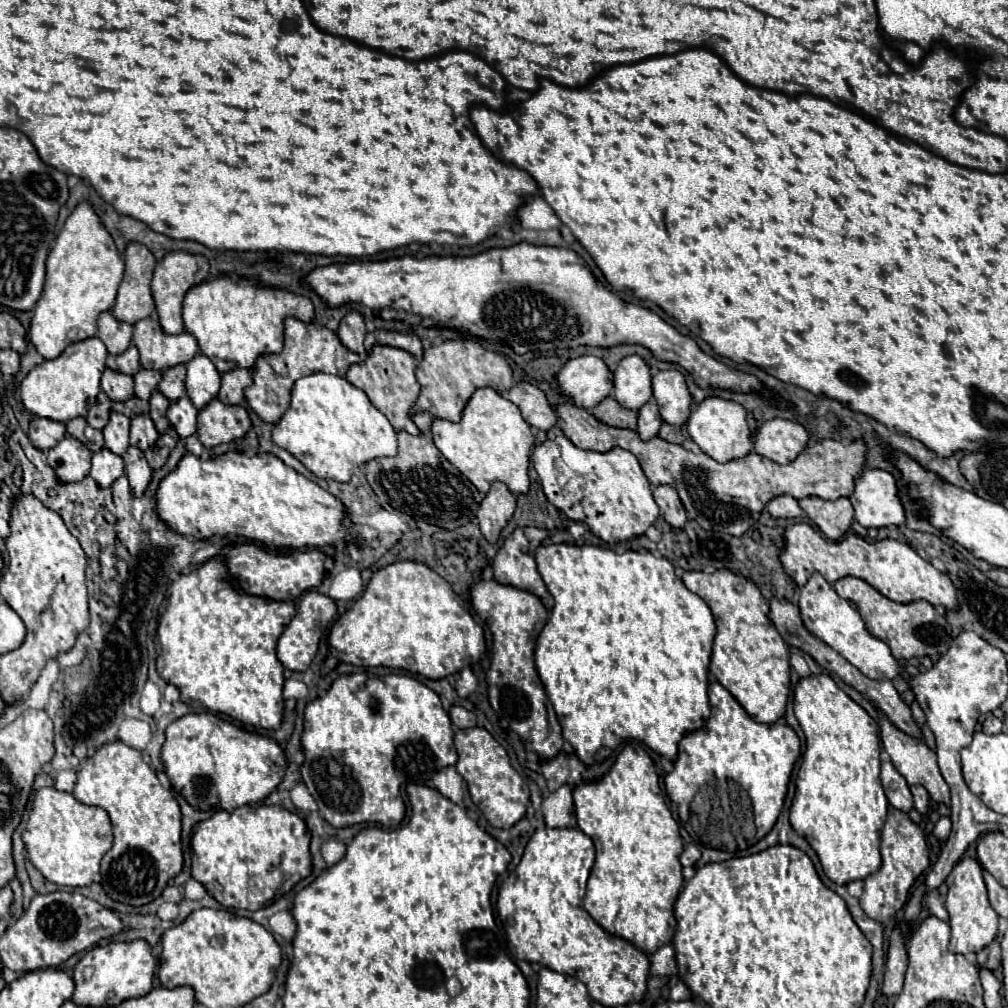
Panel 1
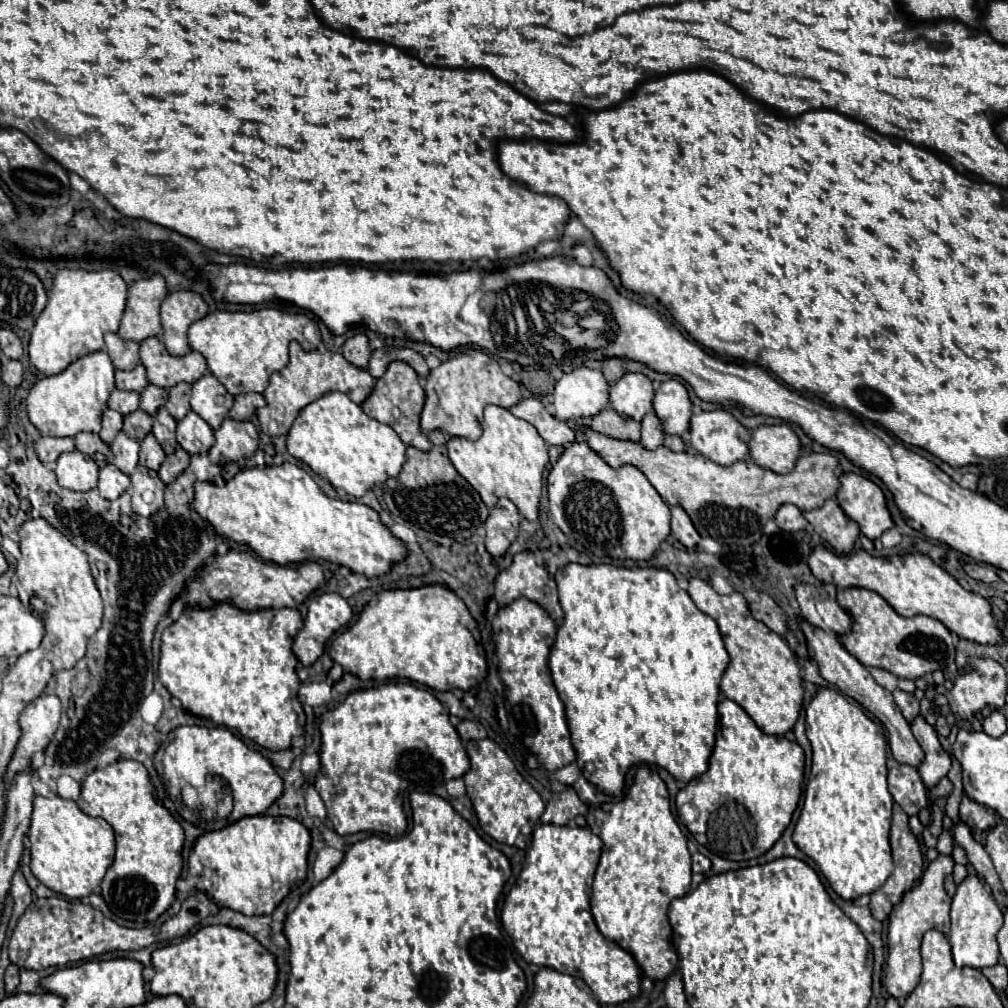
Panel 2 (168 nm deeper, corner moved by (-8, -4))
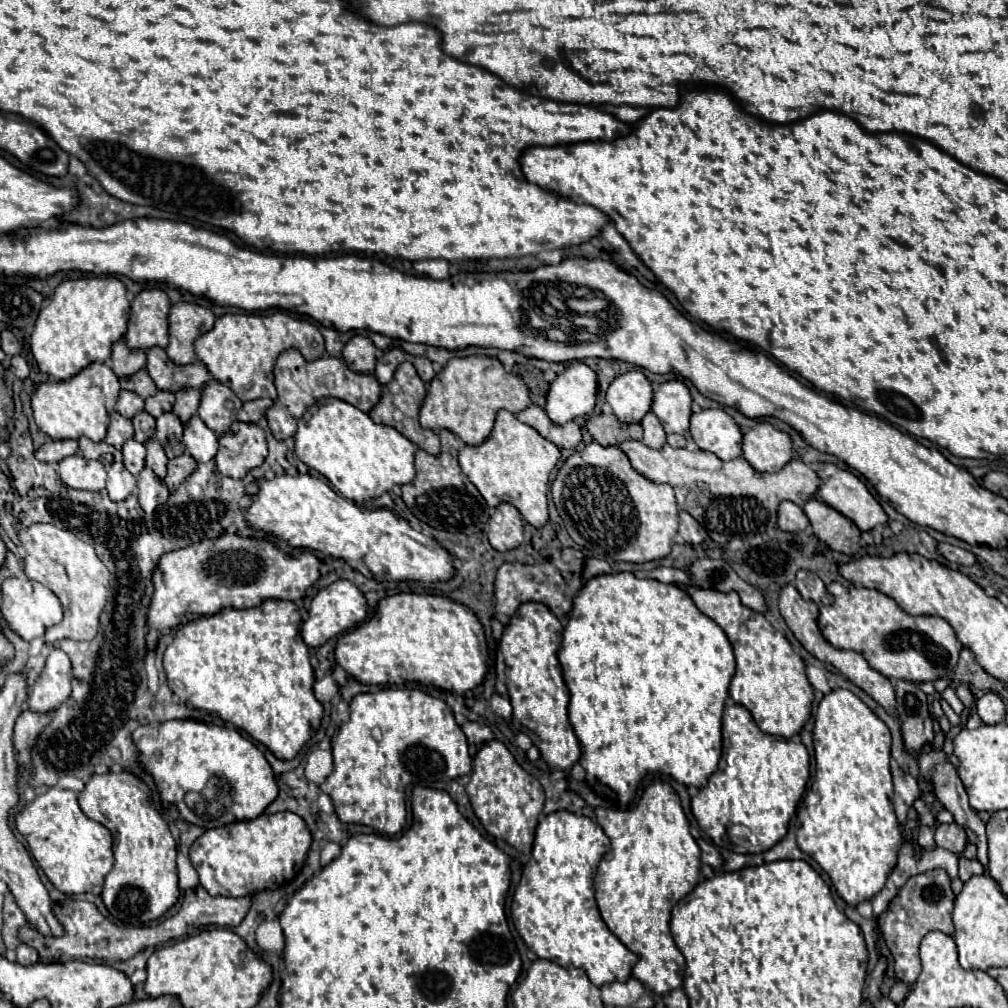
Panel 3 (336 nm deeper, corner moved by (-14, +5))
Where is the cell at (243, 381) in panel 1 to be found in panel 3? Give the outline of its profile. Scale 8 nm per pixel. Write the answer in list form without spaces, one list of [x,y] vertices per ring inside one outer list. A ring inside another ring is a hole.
[[[255,399],[255,401],[249,401],[241,407],[241,411],[237,413],[237,421],[243,421],[243,423],[257,423],[265,411],[273,405],[271,399]]]

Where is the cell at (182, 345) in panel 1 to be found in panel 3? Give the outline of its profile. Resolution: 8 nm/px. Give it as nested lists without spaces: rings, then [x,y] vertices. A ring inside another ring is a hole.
[[[151,347],[147,349],[147,373],[151,375],[151,379],[155,381],[157,389],[161,391],[169,391],[169,393],[177,393],[181,389],[203,389],[209,381],[211,375],[207,373],[203,363],[191,363],[191,365],[175,365],[173,361],[169,361],[167,353],[159,347]]]

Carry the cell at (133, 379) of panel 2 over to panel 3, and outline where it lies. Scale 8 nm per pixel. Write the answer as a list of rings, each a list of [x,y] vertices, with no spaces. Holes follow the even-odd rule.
[[[141,369],[139,373],[131,375],[131,377],[125,377],[121,379],[121,387],[127,389],[127,391],[133,391],[137,393],[139,397],[147,399],[147,397],[153,397],[157,393],[157,387],[153,383],[153,379],[149,377],[149,373],[145,369]]]

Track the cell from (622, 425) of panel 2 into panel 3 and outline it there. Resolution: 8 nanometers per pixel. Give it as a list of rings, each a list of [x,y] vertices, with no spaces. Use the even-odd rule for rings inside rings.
[[[601,413],[601,415],[595,415],[595,417],[589,417],[587,425],[585,425],[591,433],[591,437],[603,445],[603,447],[609,447],[609,445],[619,445],[623,441],[629,441],[629,439],[637,439],[641,441],[643,437],[643,429],[639,423],[635,425],[623,425],[619,421],[615,421],[615,415],[609,413]]]

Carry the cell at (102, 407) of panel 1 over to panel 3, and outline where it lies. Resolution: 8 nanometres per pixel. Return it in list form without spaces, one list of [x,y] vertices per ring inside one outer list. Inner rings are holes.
[[[113,413],[111,415],[111,423],[107,427],[107,437],[105,437],[105,443],[113,445],[115,449],[121,449],[125,441],[129,441],[133,437],[133,425],[129,419],[125,419],[123,415],[119,413]]]

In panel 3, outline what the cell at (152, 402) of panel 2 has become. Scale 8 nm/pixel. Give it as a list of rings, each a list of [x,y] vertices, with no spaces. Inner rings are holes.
[[[159,391],[157,395],[145,399],[145,411],[157,419],[159,415],[171,411],[173,409],[173,403],[175,403],[175,395],[173,393]]]

